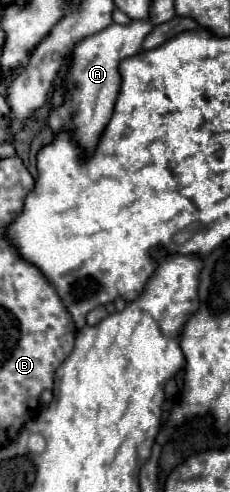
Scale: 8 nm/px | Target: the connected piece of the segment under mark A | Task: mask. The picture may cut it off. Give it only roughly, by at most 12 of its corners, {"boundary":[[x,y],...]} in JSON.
{"boundary":[[147,19],[111,23],[73,49],[71,103],[47,115],[91,151],[113,115],[119,63],[141,51]]}

